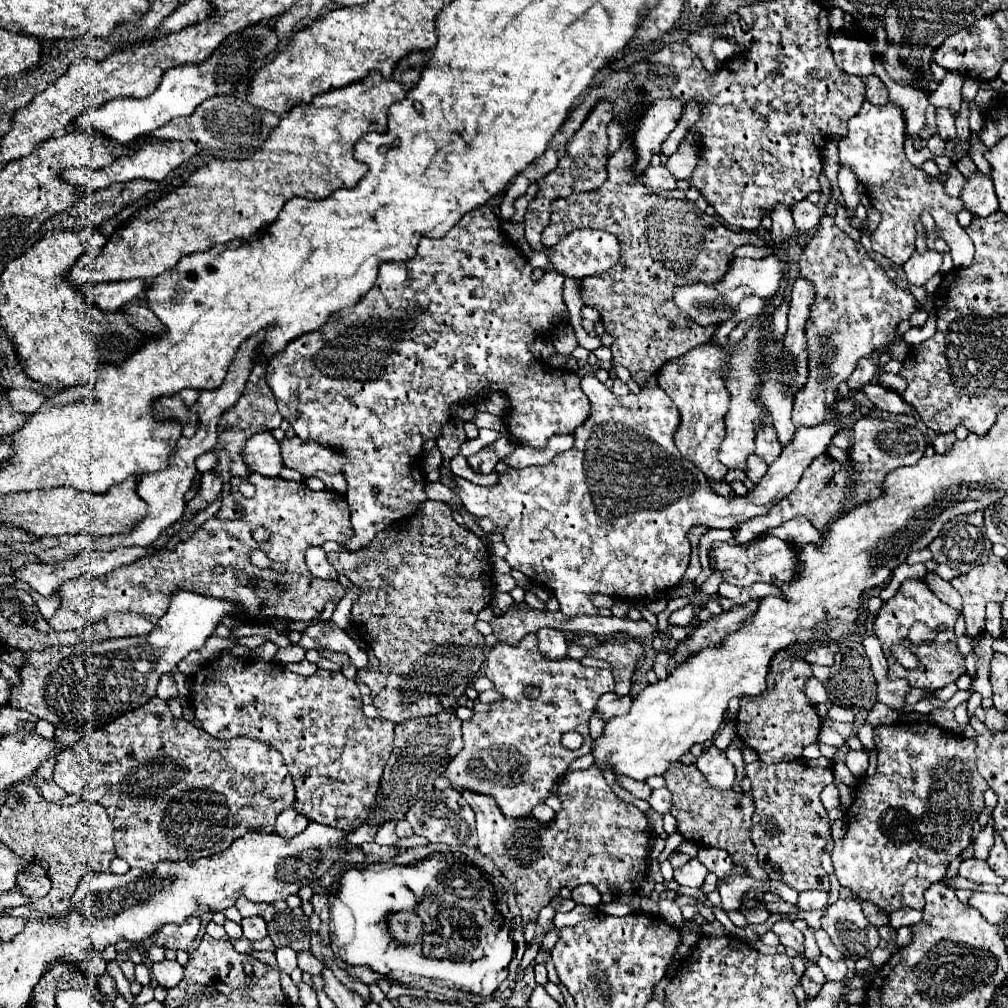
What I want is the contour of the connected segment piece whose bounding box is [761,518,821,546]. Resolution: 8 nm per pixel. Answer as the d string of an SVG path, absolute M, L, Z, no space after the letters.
M793 518L793 520L789 520L789 522L785 522L783 526L779 526L779 528L773 528L771 532L765 532L765 534L761 534L761 540L765 538L765 536L777 536L777 538L781 538L783 542L787 542L787 544L805 544L805 542L817 542L819 538L821 538L821 532L817 532L815 528L813 528L813 524L807 520L807 518Z

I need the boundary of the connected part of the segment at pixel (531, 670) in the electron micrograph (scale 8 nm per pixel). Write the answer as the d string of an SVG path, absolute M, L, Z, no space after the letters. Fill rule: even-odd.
M527 634L517 644L505 644L499 642L489 650L487 656L487 678L493 680L495 688L503 692L505 700L493 702L489 712L475 712L469 720L463 722L463 742L465 746L461 752L449 762L445 776L451 782L451 788L455 790L473 790L477 794L489 794L495 798L499 810L503 810L509 818L525 818L531 814L533 806L545 802L545 798L551 794L551 788L557 784L559 776L563 776L569 770L569 764L577 760L579 756L587 754L591 750L591 736L589 736L589 718L593 714L593 708L601 694L613 692L615 682L611 676L611 670L603 668L585 668L577 660L561 658L561 660L545 660L537 650L537 636ZM527 686L537 686L541 690L541 696L531 700L523 696L523 690ZM563 732L579 732L583 736L583 746L579 750L567 750L561 746L561 734Z

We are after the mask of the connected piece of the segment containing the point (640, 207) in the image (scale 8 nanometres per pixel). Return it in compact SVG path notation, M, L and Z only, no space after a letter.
M623 122L627 138L609 158L607 182L587 196L569 194L555 198L551 202L551 222L541 232L541 244L551 248L577 228L601 228L617 236L621 246L619 262L605 274L583 278L581 296L587 306L599 310L605 330L615 336L615 344L611 346L613 362L625 366L631 378L643 386L665 362L707 342L717 328L715 324L697 326L683 316L671 300L671 294L691 282L715 284L727 272L737 246L765 246L767 240L755 232L727 230L715 216L703 214L695 202L689 202L681 190L651 194L647 186L639 182L641 178L629 170L635 162L631 148L633 128L629 128L631 122Z

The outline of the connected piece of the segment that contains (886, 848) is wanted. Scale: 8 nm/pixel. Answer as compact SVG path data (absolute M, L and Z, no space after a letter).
M895 722L895 724L889 724L889 726L877 726L873 730L873 736L875 736L875 748L879 750L877 772L871 778L863 776L857 782L855 800L847 808L847 814L845 814L847 834L841 840L837 840L833 844L833 850L831 850L831 860L833 860L833 866L835 866L835 876L837 876L837 880L839 880L841 886L851 888L861 900L873 902L877 908L881 908L887 914L893 912L893 910L905 908L905 906L923 910L923 906L925 906L923 892L933 882L941 882L945 878L945 872L947 872L949 864L971 844L973 824L975 824L975 820L979 818L979 814L983 810L983 792L989 786L987 786L985 778L981 778L981 774L977 772L977 766L975 766L975 738L959 738L959 736L955 736L955 734L951 734L947 730L941 730L939 726L935 726L931 722Z

